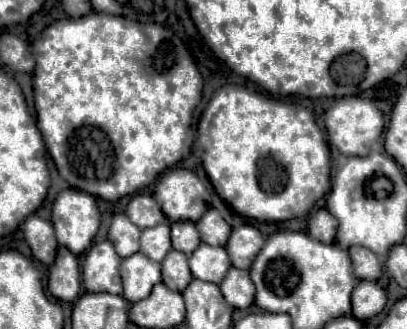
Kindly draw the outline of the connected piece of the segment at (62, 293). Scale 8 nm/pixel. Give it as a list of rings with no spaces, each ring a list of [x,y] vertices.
[[[58,248],[56,262],[50,266],[48,292],[64,302],[74,302],[80,292],[78,258],[68,248]]]

